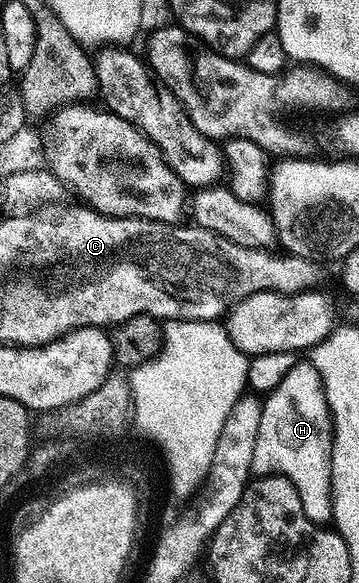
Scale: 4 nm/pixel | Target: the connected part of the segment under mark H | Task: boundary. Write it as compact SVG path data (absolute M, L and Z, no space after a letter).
M310 362L293 363L286 375L282 376L275 388L267 393L268 397L263 397L262 407L260 410L260 421L258 422L258 438L254 442L254 458L252 459L252 471L256 474L275 474L284 476L296 487L298 494L302 498L302 510L306 510L306 518L313 520L315 524L324 524L332 519L332 471L328 465L332 459L332 422L328 414L328 403L324 397L324 383L318 374L318 370Z

